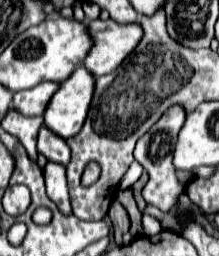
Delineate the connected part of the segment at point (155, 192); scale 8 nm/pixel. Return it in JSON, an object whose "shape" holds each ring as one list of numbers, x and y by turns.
{"shape":[[181,105,169,107,163,113,163,117,137,141,137,147,135,147,135,159,149,173,149,181,143,187,143,199,147,203,159,207,161,211,171,211,177,197,183,193,183,185,175,177,175,167,171,163,171,157,173,157,173,149,175,149,175,143,177,143,177,133,181,131,181,125,185,123,185,117,187,117,187,113]]}

